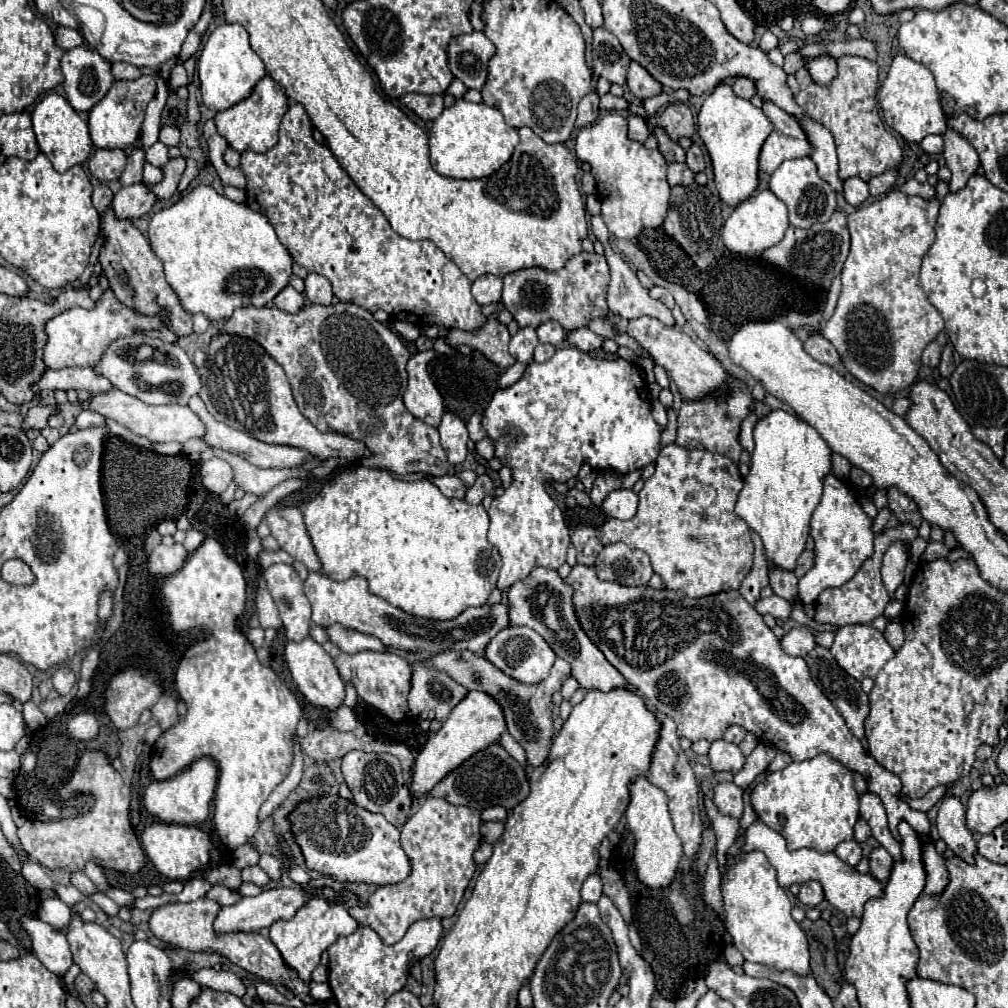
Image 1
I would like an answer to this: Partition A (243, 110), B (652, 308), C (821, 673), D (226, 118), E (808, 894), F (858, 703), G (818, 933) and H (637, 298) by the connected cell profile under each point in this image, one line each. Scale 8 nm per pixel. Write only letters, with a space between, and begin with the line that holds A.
A D
B H
C F
E
G

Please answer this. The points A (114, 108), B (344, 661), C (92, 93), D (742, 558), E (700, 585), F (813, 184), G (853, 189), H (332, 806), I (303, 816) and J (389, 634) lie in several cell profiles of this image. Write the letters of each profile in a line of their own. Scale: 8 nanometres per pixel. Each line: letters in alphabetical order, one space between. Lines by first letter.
A
B
C
D E
F
G
H I
J

